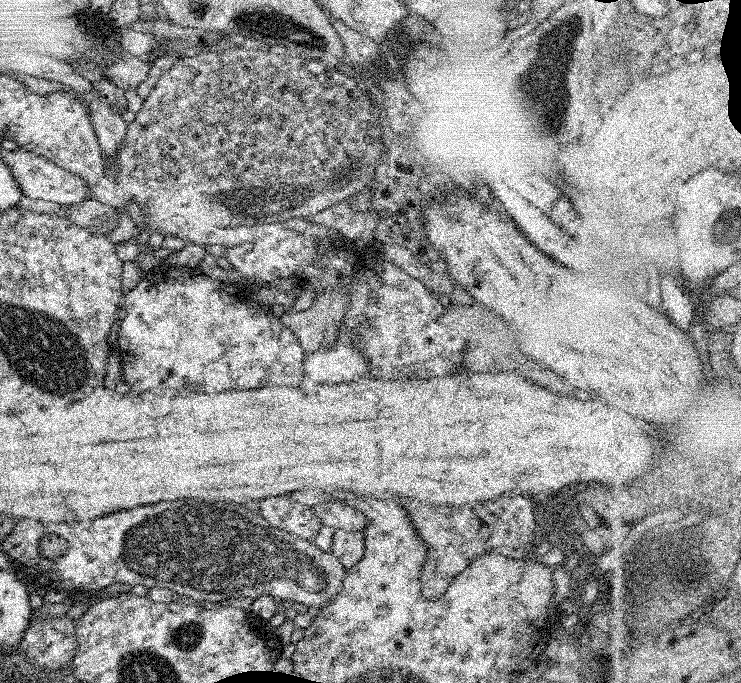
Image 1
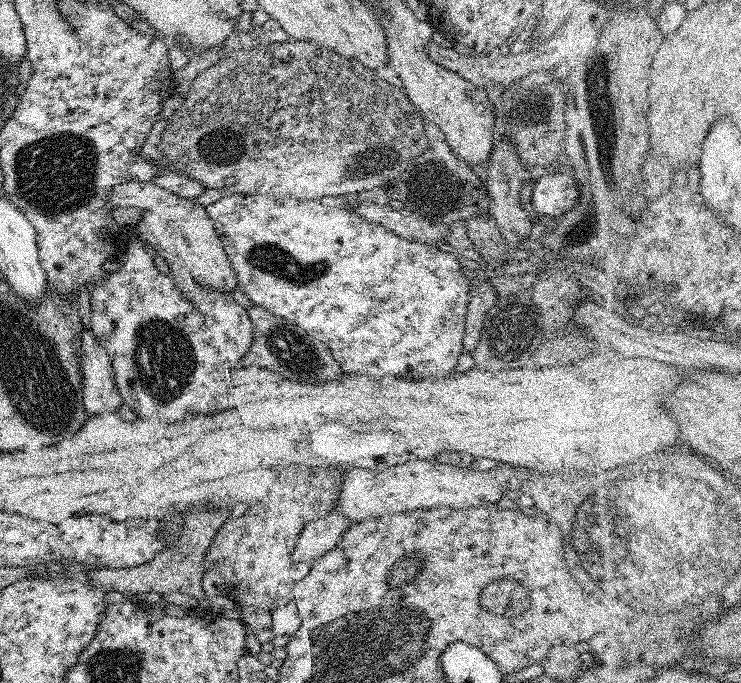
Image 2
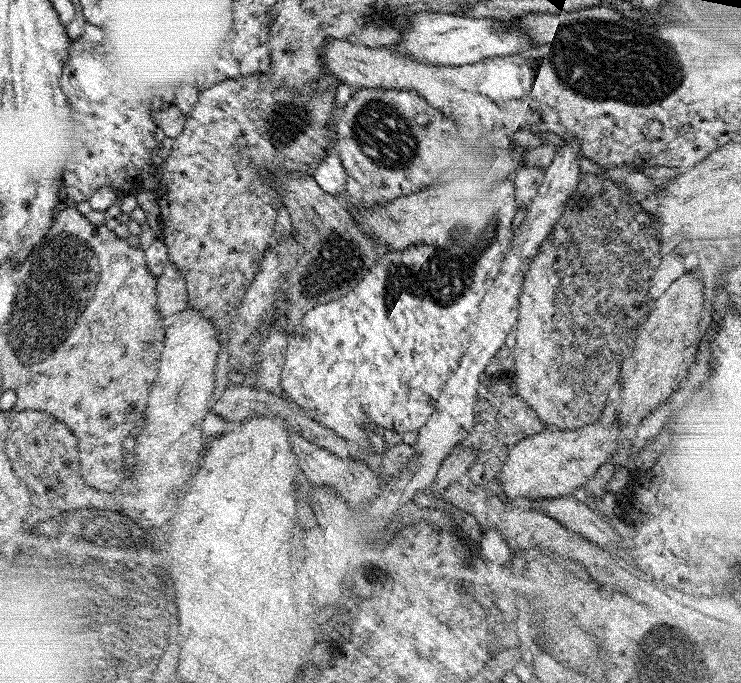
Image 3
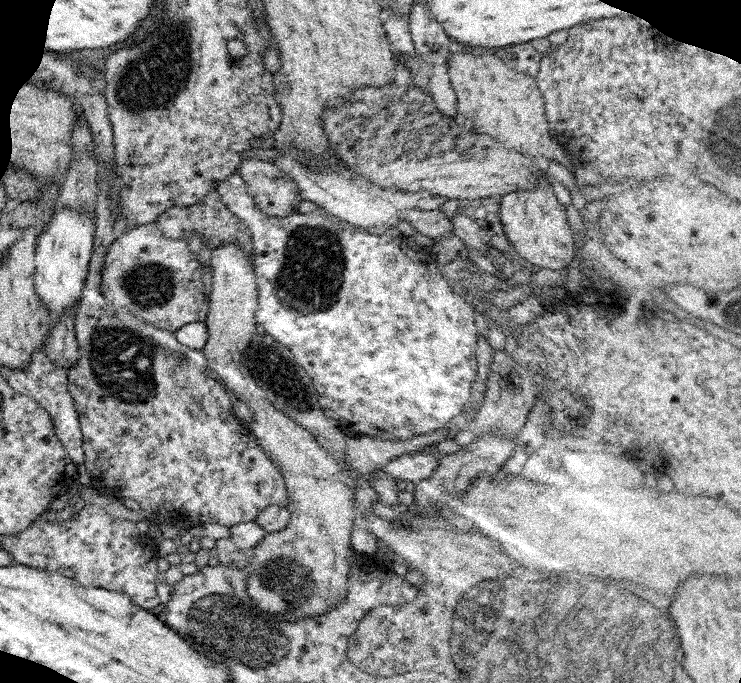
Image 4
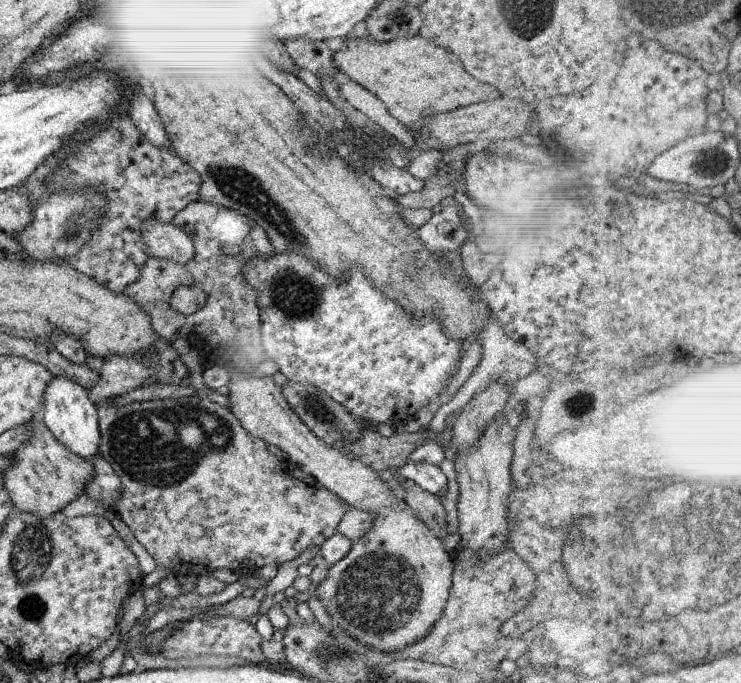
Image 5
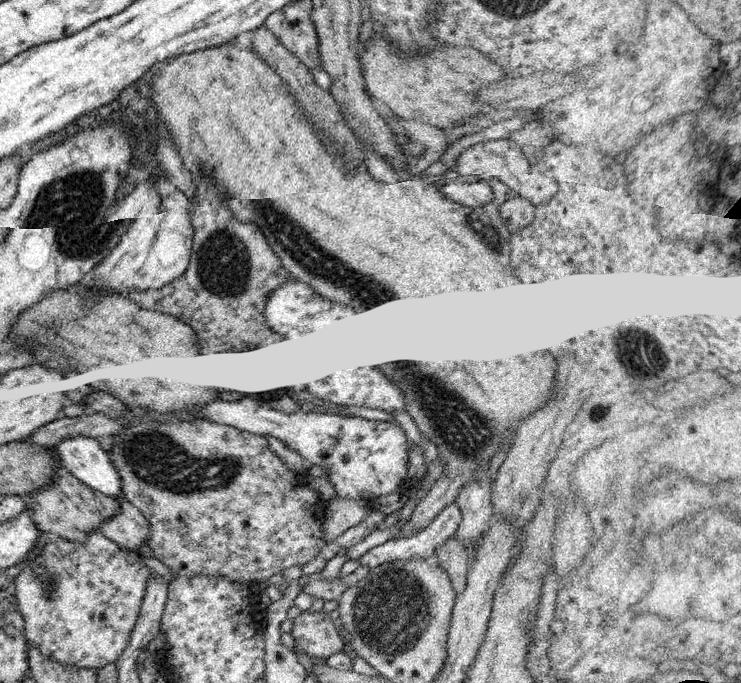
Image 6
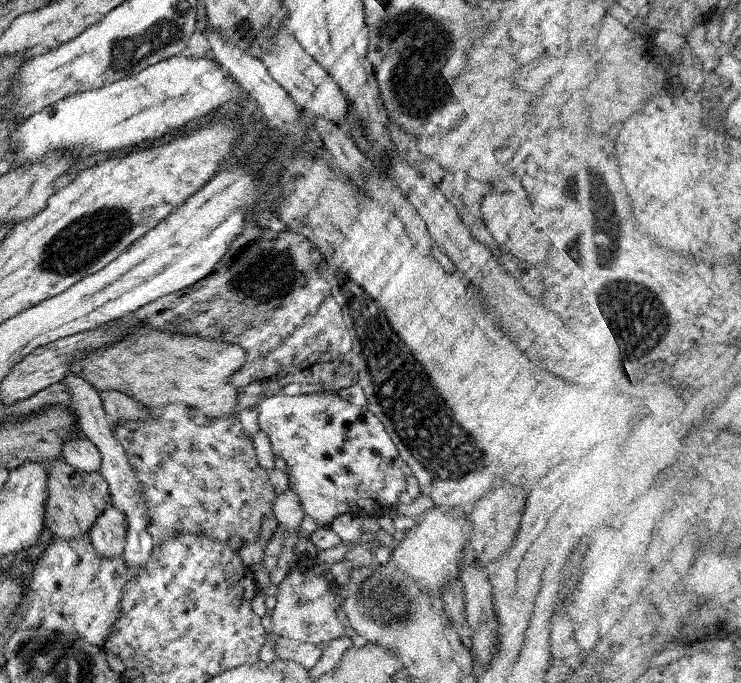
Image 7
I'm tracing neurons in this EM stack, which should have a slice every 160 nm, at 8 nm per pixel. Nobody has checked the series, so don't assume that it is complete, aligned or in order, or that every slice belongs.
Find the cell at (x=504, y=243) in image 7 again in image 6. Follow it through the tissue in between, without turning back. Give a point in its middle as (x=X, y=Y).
(x=496, y=166)

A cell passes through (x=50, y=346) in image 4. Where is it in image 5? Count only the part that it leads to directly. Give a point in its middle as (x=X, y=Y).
(x=105, y=488)

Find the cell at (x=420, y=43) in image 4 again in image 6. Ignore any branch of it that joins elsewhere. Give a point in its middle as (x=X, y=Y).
(x=291, y=26)

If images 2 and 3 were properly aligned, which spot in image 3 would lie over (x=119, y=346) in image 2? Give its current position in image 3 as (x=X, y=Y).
(x=409, y=106)

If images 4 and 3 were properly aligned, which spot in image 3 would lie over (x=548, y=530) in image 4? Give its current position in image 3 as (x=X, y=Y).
(x=219, y=565)

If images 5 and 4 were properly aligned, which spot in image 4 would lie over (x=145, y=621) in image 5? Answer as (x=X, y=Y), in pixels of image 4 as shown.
(x=57, y=525)

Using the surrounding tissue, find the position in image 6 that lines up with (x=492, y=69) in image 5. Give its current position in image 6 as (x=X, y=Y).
(x=481, y=51)

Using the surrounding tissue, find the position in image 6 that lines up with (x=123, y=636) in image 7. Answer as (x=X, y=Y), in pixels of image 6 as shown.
(x=139, y=637)

